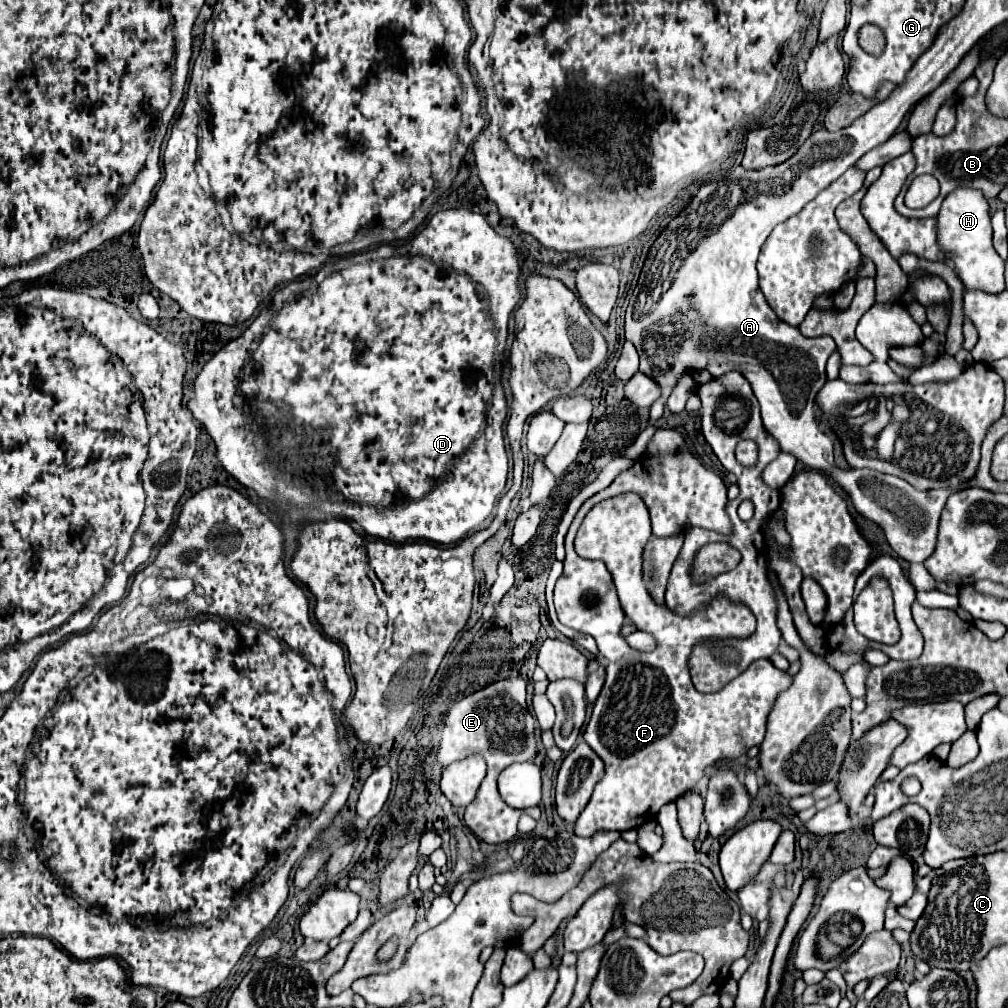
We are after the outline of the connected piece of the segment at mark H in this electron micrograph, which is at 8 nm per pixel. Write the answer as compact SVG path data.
M957 188L943 200L937 216L937 246L947 254L947 262L953 262L953 270L965 288L981 288L989 294L1001 294L1005 290L1003 260L991 244L989 204L981 192L973 188Z

